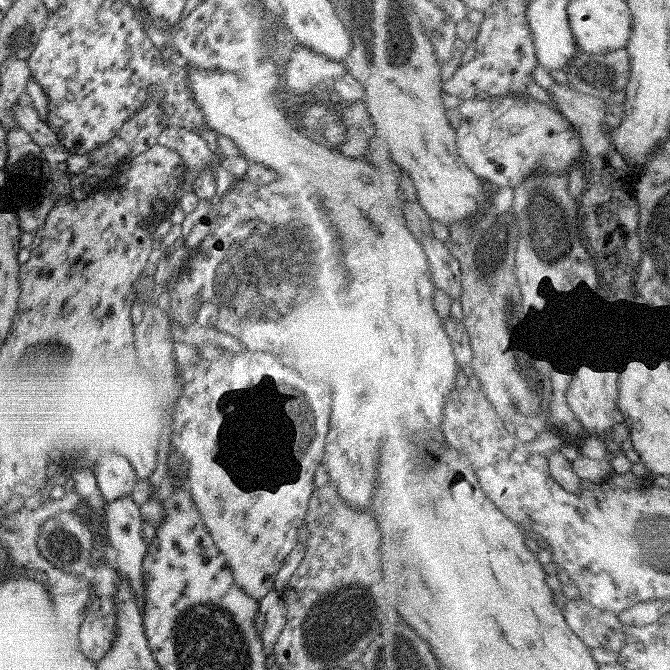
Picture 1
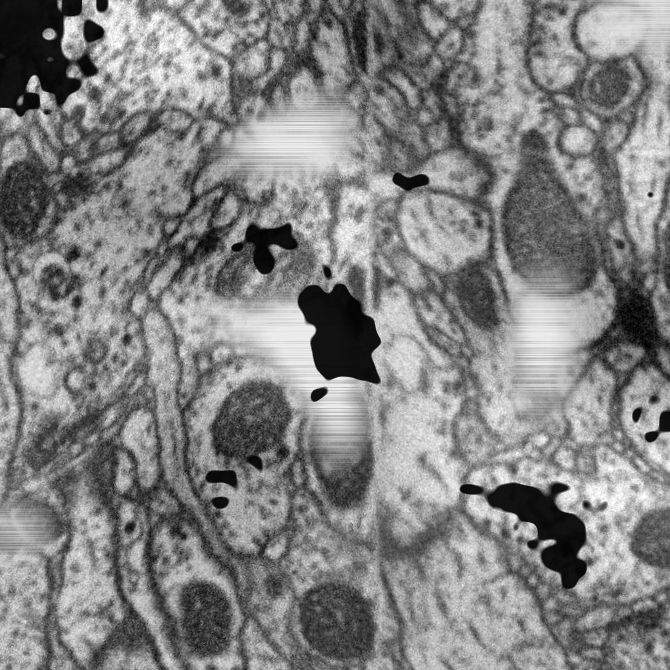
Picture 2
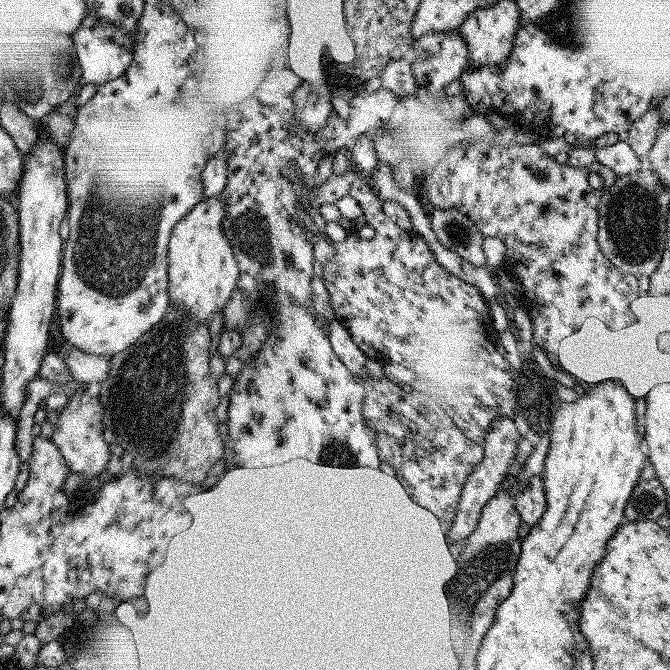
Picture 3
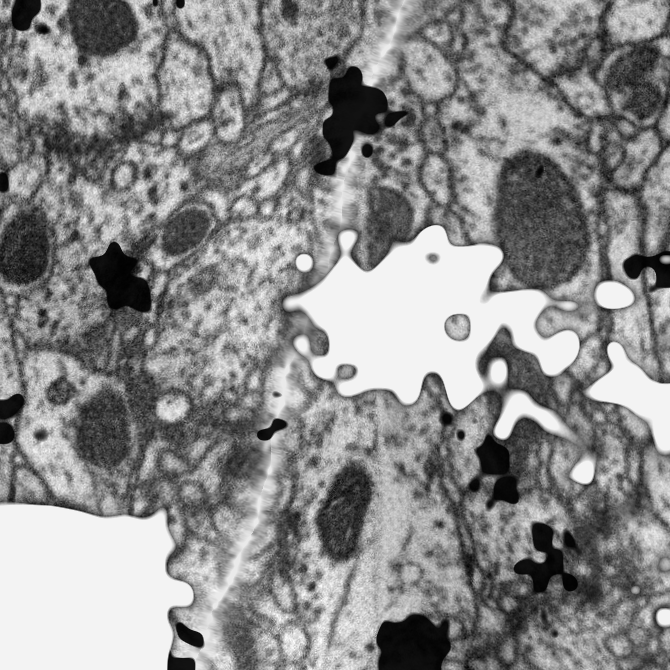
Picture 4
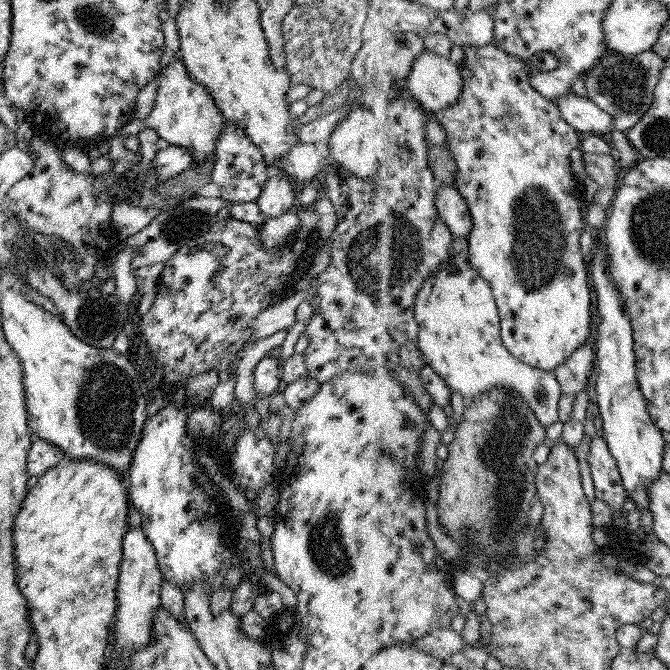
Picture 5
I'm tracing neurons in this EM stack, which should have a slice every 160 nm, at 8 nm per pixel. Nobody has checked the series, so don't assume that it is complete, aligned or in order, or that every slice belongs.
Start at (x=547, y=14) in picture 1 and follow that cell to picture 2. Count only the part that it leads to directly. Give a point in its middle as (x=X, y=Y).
(x=557, y=63)

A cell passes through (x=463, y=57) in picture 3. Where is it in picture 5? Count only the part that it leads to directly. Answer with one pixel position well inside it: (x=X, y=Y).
(x=240, y=171)

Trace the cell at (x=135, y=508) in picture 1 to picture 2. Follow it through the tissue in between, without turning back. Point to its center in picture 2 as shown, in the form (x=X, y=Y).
(x=133, y=525)

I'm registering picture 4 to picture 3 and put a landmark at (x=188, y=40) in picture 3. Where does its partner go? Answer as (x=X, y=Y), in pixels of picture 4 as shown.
(x=471, y=22)

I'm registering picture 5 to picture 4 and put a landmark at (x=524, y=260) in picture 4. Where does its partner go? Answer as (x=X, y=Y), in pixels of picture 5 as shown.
(x=529, y=274)

